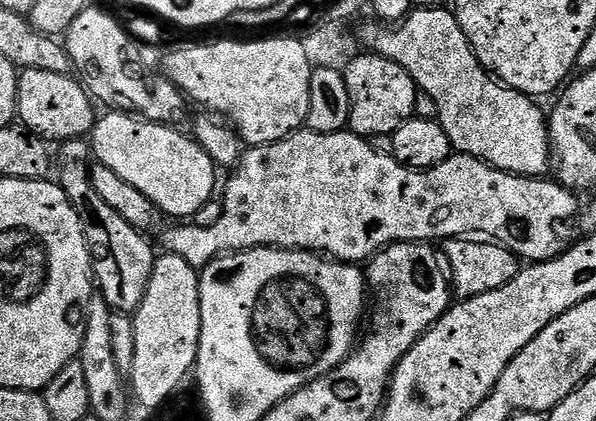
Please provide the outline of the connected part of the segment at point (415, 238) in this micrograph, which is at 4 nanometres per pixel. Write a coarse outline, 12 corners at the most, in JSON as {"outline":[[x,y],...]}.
{"outline":[[351,130],[249,147],[209,228],[163,251],[363,265],[479,234],[524,262],[577,193],[453,154],[426,170]]}

